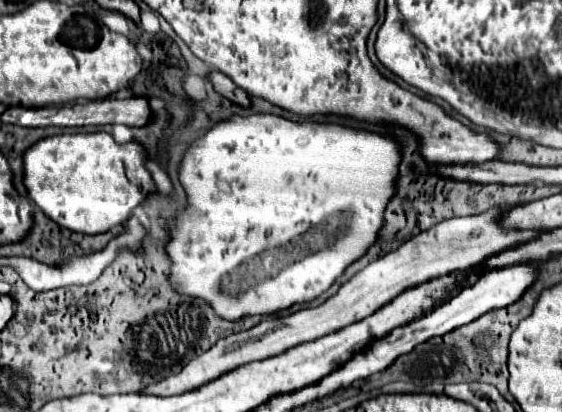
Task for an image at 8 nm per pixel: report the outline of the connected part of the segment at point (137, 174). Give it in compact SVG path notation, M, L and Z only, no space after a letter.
M76 133L76 135L54 135L42 139L42 143L34 143L30 151L24 155L24 187L28 191L28 199L44 211L46 217L54 219L54 223L86 233L86 235L96 235L96 233L106 233L114 225L122 225L132 209L142 203L146 193L154 191L156 185L150 177L150 173L144 167L144 149L128 141L124 145L118 145L112 135L108 133Z

